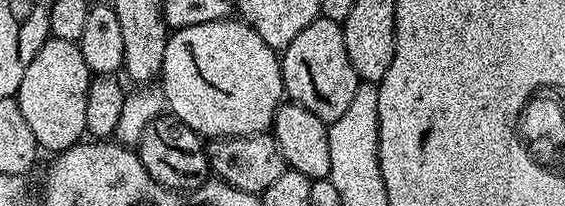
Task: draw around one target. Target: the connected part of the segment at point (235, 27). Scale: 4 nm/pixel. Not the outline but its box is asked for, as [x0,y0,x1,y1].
[159,20,285,140]

